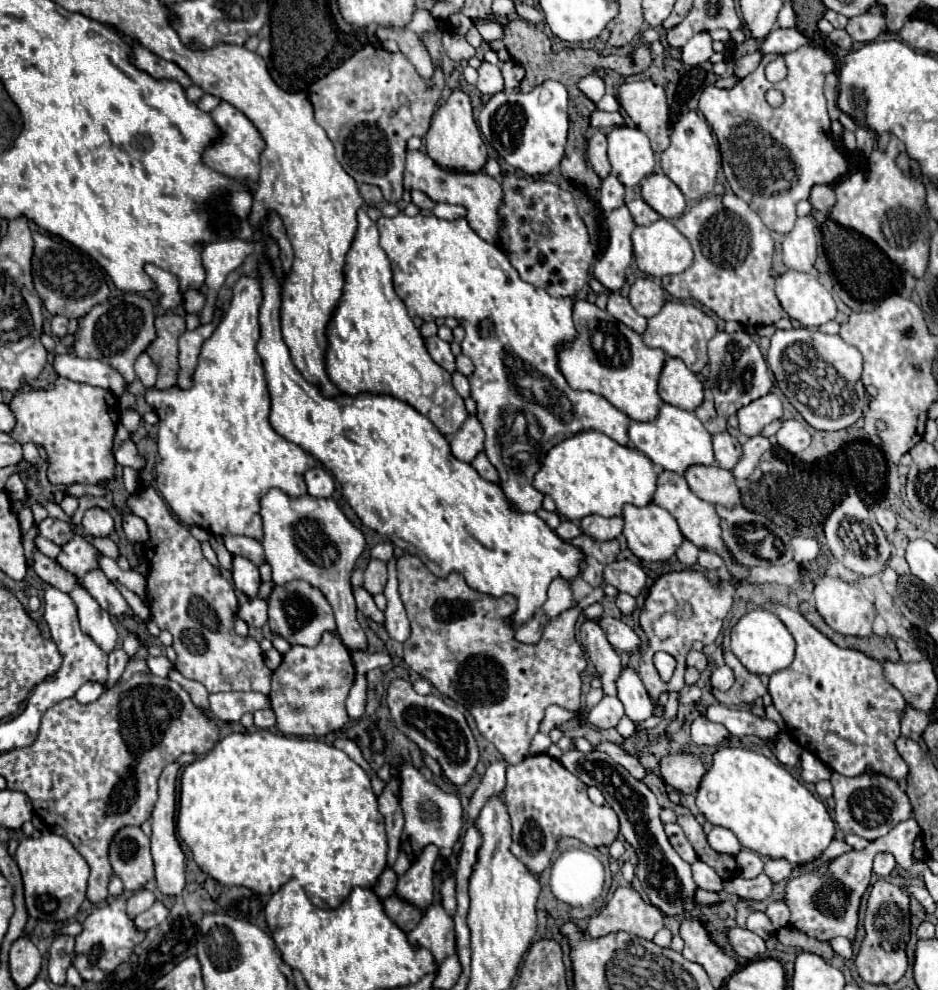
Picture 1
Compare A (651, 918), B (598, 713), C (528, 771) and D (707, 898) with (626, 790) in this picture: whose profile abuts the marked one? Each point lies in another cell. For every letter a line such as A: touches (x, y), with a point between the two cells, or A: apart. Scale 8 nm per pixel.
A: touches (657, 907)
B: apart
C: touches (573, 773)
D: touches (693, 897)

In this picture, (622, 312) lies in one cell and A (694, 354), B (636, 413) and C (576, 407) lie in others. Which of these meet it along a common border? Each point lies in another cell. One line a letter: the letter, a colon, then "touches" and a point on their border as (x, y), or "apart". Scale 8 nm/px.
A: touches (646, 327)
B: touches (623, 323)
C: apart

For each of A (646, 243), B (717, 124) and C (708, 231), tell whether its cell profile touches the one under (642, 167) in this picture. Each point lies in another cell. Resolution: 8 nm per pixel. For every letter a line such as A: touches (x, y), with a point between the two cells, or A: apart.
A: apart
B: apart
C: apart

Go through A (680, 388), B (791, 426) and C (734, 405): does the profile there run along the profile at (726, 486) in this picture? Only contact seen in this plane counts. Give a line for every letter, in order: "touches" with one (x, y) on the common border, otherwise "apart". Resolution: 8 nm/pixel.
A: apart
B: apart
C: apart

